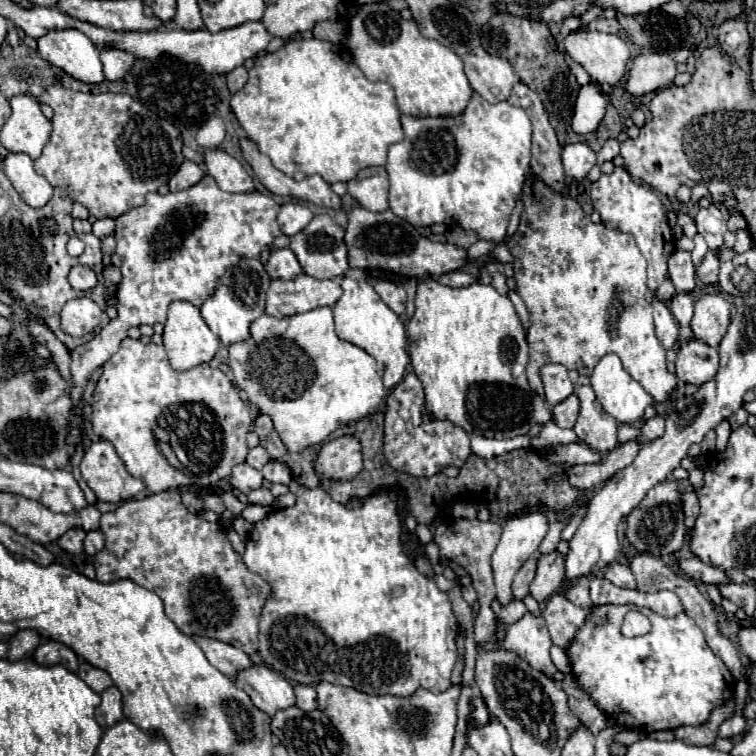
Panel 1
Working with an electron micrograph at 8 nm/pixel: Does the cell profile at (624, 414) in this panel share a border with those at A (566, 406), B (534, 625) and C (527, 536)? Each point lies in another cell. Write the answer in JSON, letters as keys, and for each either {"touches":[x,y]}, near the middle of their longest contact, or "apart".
{"A":"apart","B":"apart","C":"apart"}

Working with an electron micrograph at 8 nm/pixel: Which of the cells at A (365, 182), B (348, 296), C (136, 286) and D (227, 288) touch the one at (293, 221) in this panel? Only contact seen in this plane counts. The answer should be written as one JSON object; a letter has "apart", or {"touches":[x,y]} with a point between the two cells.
{"A":"apart","B":"apart","C":{"touches":[276,219]},"D":"apart"}

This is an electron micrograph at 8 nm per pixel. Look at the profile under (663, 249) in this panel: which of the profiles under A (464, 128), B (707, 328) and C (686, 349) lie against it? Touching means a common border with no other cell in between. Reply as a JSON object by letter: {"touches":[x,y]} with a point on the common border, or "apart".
{"A":"apart","B":"apart","C":"apart"}

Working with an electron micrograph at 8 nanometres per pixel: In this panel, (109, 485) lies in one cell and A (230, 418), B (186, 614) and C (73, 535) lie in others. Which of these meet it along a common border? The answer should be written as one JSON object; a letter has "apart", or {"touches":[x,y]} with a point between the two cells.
{"A":{"touches":[123,461]},"B":{"touches":[133,498]},"C":"apart"}

